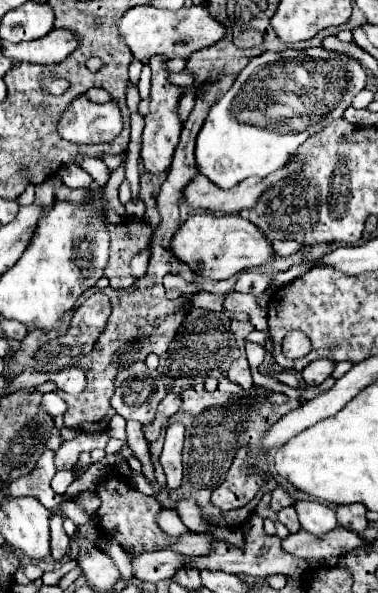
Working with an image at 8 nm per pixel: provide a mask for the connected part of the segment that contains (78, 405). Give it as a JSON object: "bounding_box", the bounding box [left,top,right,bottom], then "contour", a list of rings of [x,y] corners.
{"bounding_box":[57,75,237,433],"contour":[[[223,75],[217,77],[213,83],[207,83],[199,89],[195,107],[189,115],[189,119],[185,121],[185,129],[181,133],[181,141],[175,149],[175,157],[167,175],[167,181],[161,185],[161,191],[157,195],[157,205],[159,205],[159,213],[161,213],[161,223],[155,231],[153,237],[153,249],[151,249],[151,259],[149,259],[149,269],[147,275],[141,277],[133,287],[129,289],[121,289],[115,291],[109,287],[107,295],[111,299],[111,317],[107,321],[107,327],[103,329],[103,333],[99,335],[99,339],[95,341],[93,349],[81,357],[81,367],[87,373],[87,389],[79,395],[67,395],[63,391],[57,391],[57,395],[67,403],[67,413],[65,413],[65,425],[77,431],[85,431],[85,433],[97,433],[97,431],[105,431],[109,427],[111,417],[115,415],[109,399],[113,395],[113,379],[117,375],[119,369],[127,369],[129,365],[133,365],[135,361],[143,361],[149,353],[155,355],[163,355],[169,347],[169,343],[173,341],[183,317],[185,317],[185,309],[183,309],[183,301],[187,297],[181,299],[167,299],[165,291],[163,291],[163,277],[167,273],[181,273],[181,277],[189,283],[195,281],[195,273],[177,257],[173,257],[171,253],[171,237],[175,235],[175,229],[179,229],[179,201],[183,197],[183,187],[195,177],[199,175],[197,167],[195,167],[195,139],[197,133],[201,129],[201,125],[205,123],[205,117],[211,109],[211,105],[215,105],[219,101],[221,95],[227,93],[227,89],[231,89],[231,85],[235,83],[237,75]]]}

